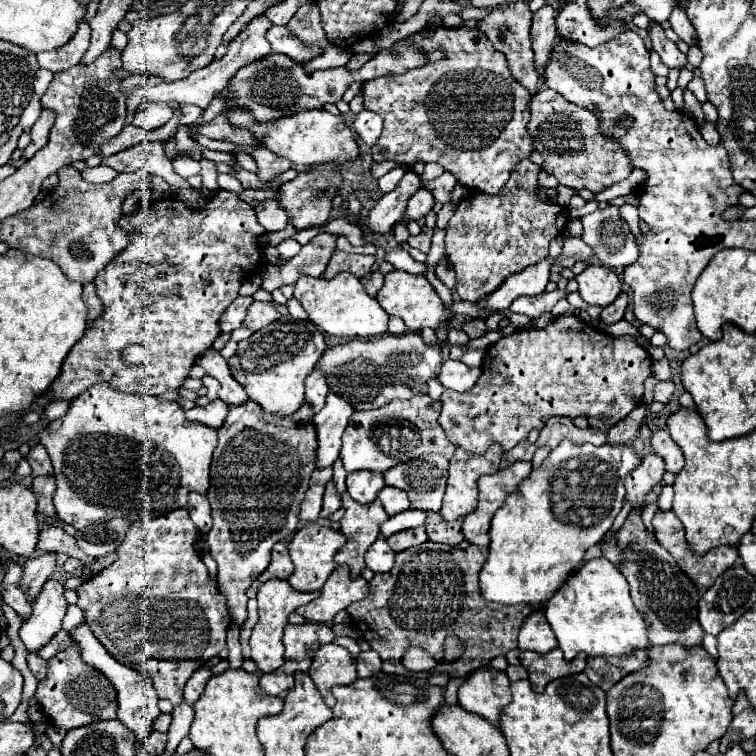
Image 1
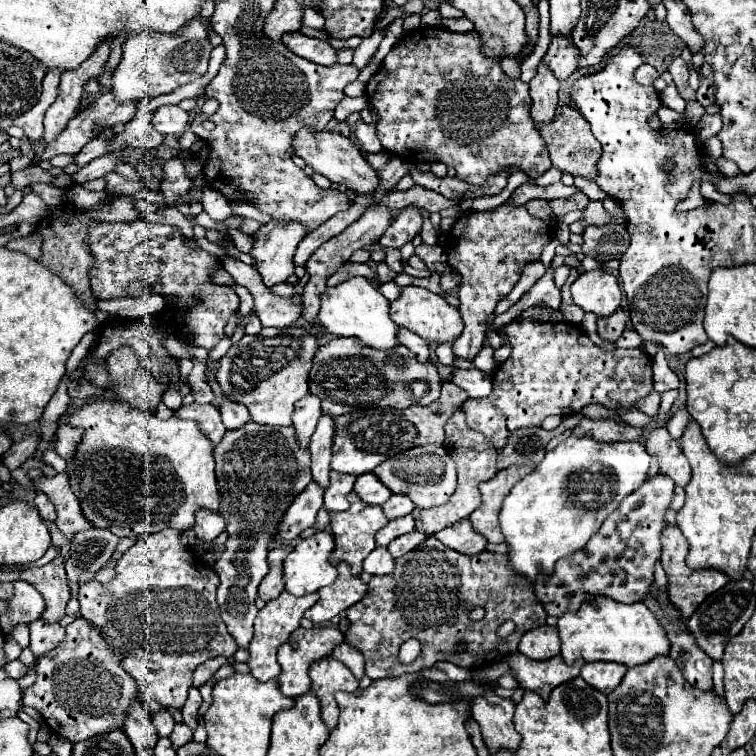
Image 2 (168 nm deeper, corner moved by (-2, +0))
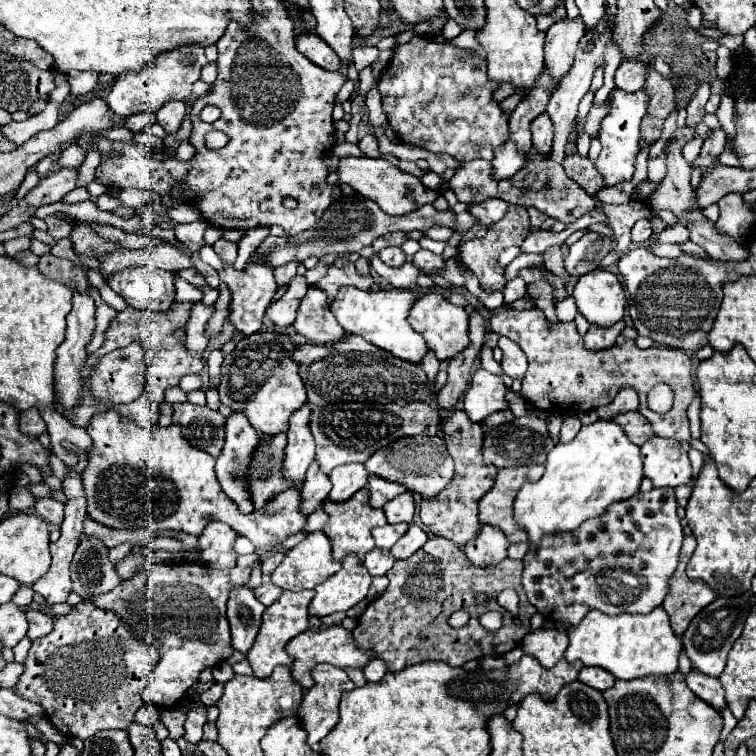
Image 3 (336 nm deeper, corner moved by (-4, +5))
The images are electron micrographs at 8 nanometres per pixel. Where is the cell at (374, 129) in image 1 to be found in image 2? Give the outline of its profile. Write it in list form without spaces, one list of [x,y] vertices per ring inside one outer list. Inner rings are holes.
[[[358,122],[356,124],[356,138],[360,142],[360,146],[366,150],[366,152],[380,152],[382,150],[382,144],[376,136],[376,128],[374,126],[368,126],[364,122]]]

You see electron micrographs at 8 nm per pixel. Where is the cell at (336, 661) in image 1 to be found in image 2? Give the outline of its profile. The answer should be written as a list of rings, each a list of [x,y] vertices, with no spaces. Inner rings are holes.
[[[324,658],[310,666],[312,692],[320,700],[322,720],[328,730],[338,724],[338,704],[334,700],[336,692],[354,692],[358,688],[358,680],[352,672],[334,658]]]

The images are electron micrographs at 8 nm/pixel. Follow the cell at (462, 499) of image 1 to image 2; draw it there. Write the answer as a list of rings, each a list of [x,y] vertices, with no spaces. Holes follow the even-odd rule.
[[[456,410],[452,414],[452,418],[445,425],[444,448],[448,450],[448,454],[452,456],[458,468],[458,488],[456,492],[450,496],[450,500],[444,506],[436,506],[436,508],[428,508],[420,512],[420,520],[424,526],[426,534],[436,534],[448,526],[458,524],[460,520],[468,518],[478,506],[480,506],[480,492],[478,492],[478,484],[484,480],[494,478],[494,474],[498,472],[496,468],[496,458],[498,458],[498,450],[475,430],[472,430],[466,424],[466,417],[462,410]]]

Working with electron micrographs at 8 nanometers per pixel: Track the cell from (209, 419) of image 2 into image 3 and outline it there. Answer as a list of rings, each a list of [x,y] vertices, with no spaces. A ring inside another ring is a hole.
[[[176,403],[172,419],[182,427],[184,437],[192,445],[208,451],[214,457],[220,455],[226,419],[218,411],[212,411],[206,405],[200,407],[192,403]]]

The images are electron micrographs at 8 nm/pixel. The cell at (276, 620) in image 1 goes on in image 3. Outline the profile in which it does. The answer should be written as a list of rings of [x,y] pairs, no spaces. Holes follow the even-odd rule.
[[[282,591],[282,595],[270,605],[266,607],[266,611],[262,613],[262,625],[260,625],[260,633],[252,645],[252,649],[248,651],[248,661],[252,665],[252,671],[256,677],[270,677],[272,669],[278,665],[292,665],[292,659],[286,655],[284,645],[296,637],[298,633],[308,629],[308,603],[312,601],[314,591],[300,591],[300,593],[292,593],[292,591]]]

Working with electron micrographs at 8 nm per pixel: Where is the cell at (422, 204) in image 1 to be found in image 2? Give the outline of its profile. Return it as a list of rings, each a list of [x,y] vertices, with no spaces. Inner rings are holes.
[[[408,208],[398,214],[398,218],[392,222],[392,226],[382,234],[378,240],[382,246],[390,248],[402,248],[406,242],[412,242],[412,238],[422,228],[422,210]]]

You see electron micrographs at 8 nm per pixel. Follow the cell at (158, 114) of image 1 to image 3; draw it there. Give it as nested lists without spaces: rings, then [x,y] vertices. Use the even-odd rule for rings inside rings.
[[[168,101],[166,105],[162,105],[162,109],[158,109],[156,113],[156,119],[158,123],[168,131],[168,133],[174,133],[182,119],[186,117],[186,103],[184,101]]]

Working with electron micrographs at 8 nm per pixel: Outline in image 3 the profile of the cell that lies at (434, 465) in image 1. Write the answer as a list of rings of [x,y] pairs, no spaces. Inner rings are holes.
[[[402,437],[374,453],[364,467],[370,475],[378,475],[382,479],[402,483],[408,491],[422,495],[422,497],[436,497],[454,477],[454,461],[446,449],[446,443],[442,437]]]

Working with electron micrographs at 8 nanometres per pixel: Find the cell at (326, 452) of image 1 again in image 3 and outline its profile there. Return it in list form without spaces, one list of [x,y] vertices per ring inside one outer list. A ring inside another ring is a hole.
[[[314,461],[306,473],[304,487],[302,487],[302,513],[310,515],[324,499],[328,499],[332,485],[326,473],[318,469],[318,461]]]

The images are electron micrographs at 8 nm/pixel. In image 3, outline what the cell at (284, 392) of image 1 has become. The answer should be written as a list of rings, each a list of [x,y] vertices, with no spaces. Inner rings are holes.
[[[258,331],[236,343],[220,367],[220,401],[232,411],[244,411],[256,431],[276,435],[288,429],[288,417],[306,403],[306,387],[298,375],[298,363],[290,359],[296,341],[288,333]]]

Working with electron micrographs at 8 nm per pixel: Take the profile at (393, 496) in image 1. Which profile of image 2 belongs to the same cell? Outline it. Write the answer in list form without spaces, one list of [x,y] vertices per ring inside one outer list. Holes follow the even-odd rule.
[[[394,494],[384,506],[382,506],[384,514],[388,520],[394,520],[394,518],[400,518],[400,516],[406,516],[414,510],[414,504],[410,498],[404,498],[404,494]]]

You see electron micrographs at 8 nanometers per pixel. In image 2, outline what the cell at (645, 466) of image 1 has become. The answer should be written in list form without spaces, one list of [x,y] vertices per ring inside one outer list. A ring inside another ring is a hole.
[[[656,474],[646,480],[632,496],[610,514],[604,526],[588,540],[584,550],[560,558],[552,574],[540,574],[534,584],[534,594],[548,616],[560,618],[566,612],[578,612],[584,602],[606,596],[622,604],[642,602],[654,582],[654,564],[662,552],[662,530],[666,528],[666,510],[674,498],[674,482]]]

